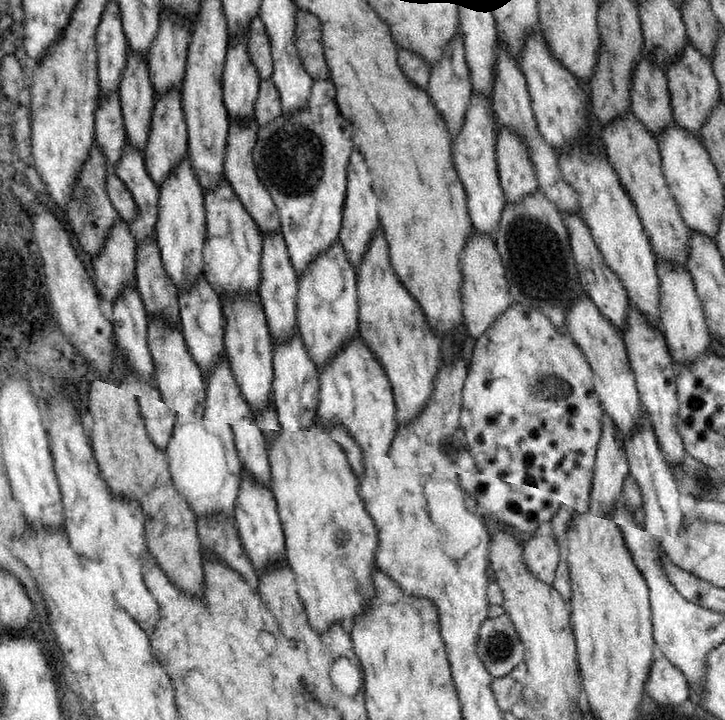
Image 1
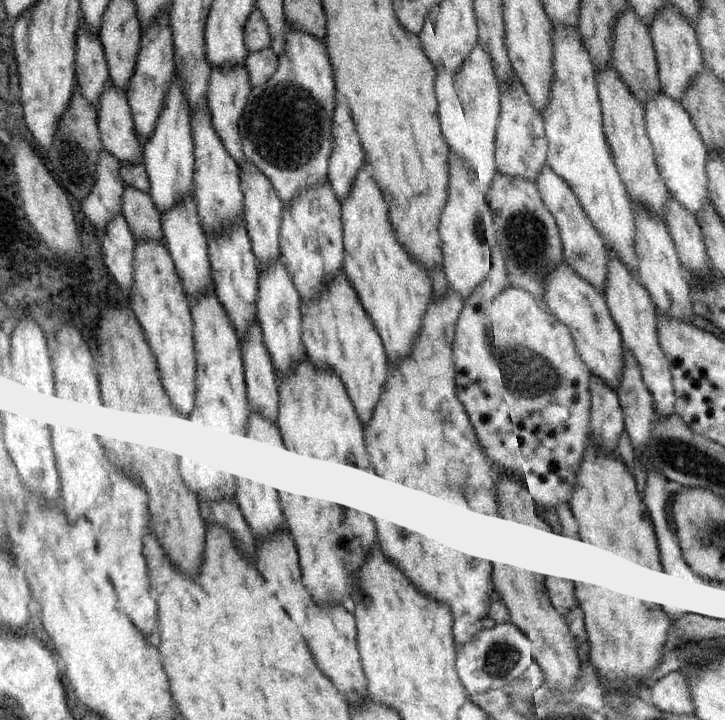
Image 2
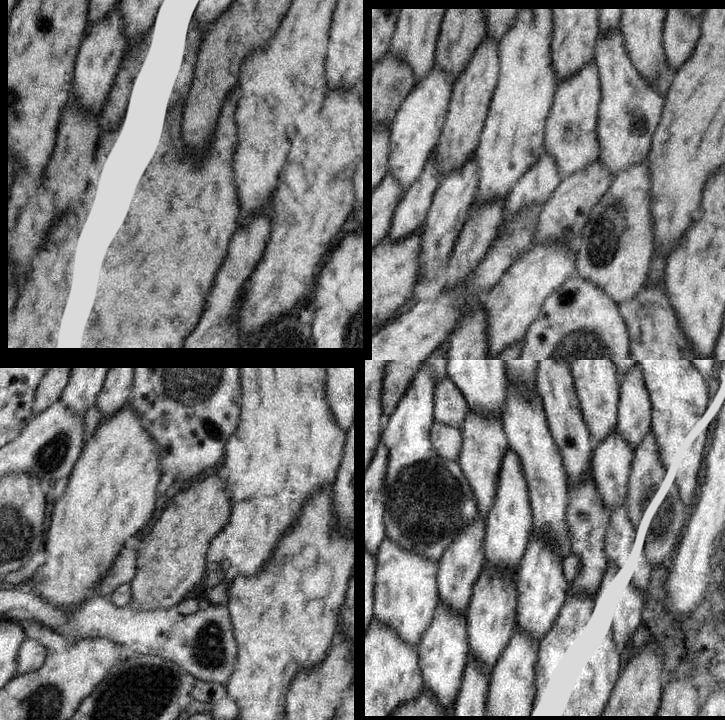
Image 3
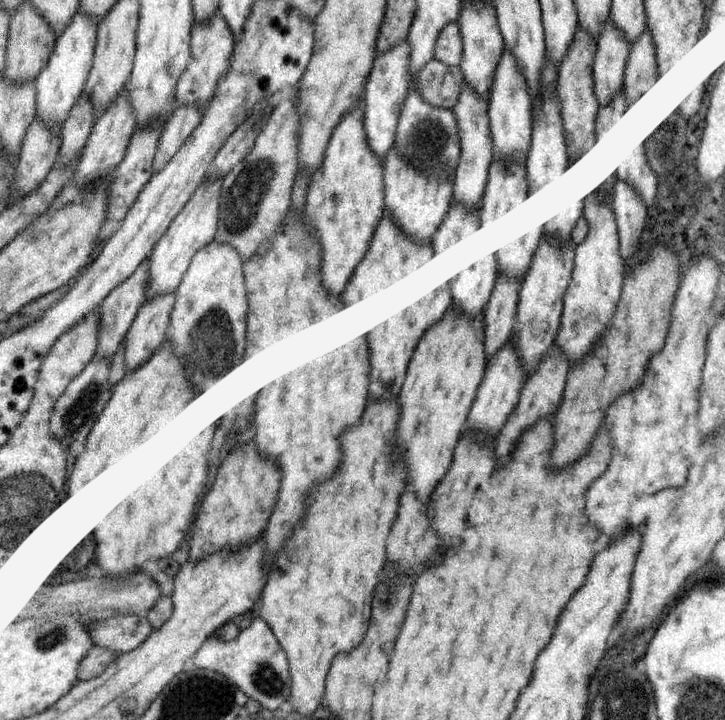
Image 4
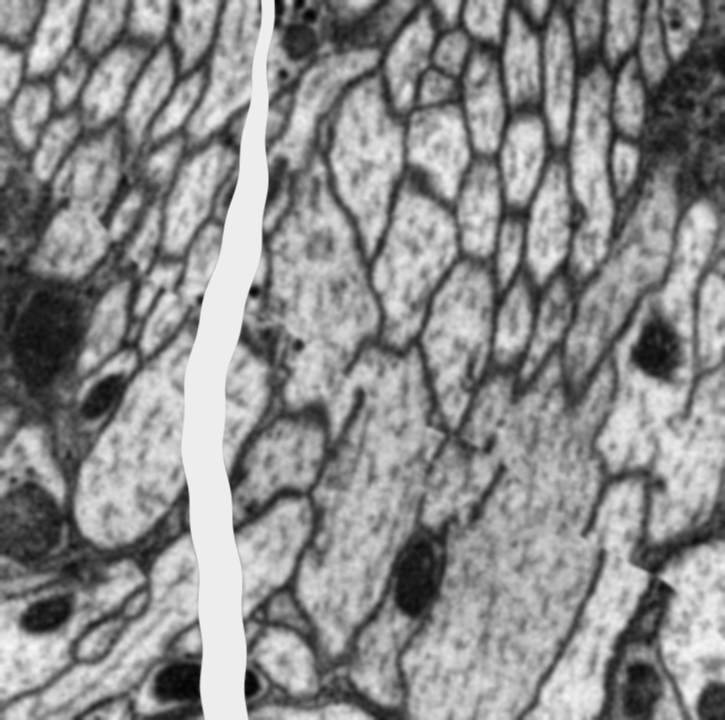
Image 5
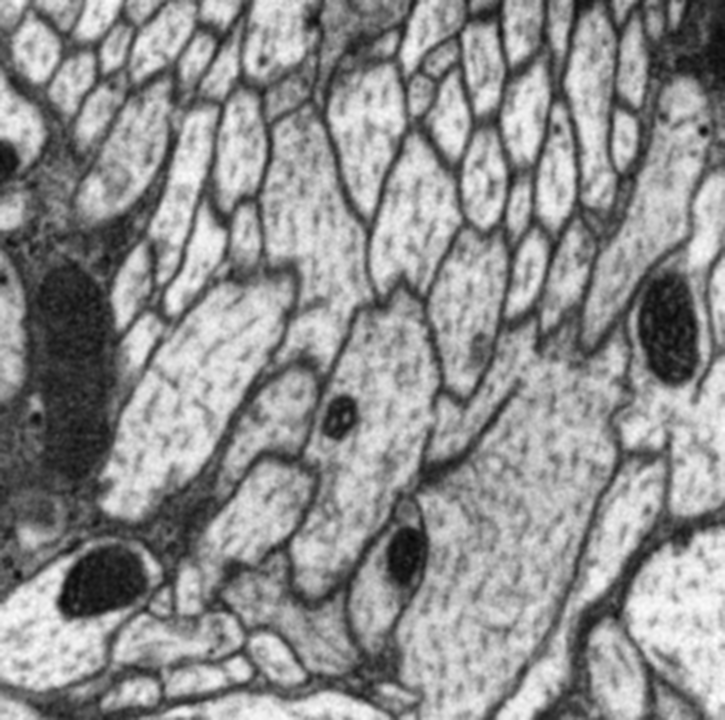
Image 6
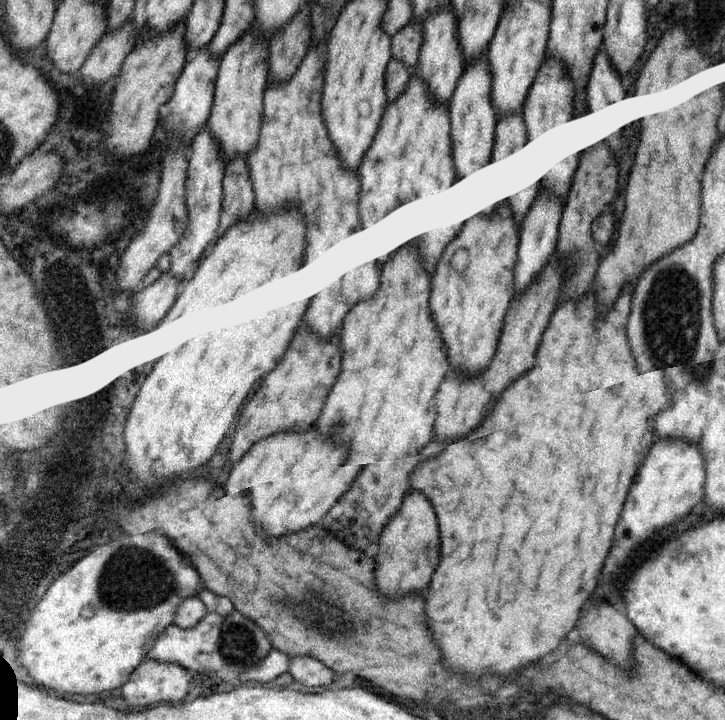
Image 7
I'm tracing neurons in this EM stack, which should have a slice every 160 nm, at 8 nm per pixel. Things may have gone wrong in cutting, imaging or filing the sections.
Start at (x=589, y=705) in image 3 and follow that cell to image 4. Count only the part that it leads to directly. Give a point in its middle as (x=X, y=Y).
(x=596, y=289)

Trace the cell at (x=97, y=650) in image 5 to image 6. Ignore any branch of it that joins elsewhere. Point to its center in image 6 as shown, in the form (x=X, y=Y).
(x=145, y=640)

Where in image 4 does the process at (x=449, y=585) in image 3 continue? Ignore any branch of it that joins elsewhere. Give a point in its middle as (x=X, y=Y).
(x=472, y=112)

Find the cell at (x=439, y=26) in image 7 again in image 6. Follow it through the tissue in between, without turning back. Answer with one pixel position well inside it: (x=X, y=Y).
(x=449, y=124)

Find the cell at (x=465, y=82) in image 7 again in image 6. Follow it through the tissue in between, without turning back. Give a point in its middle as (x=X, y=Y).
(x=485, y=178)

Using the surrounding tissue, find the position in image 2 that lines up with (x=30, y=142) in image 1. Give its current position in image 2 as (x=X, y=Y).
(x=17, y=121)

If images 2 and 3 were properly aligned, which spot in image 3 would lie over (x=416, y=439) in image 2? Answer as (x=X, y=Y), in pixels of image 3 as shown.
(x=289, y=470)

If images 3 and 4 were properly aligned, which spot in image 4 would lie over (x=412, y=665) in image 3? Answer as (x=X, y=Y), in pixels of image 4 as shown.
(x=433, y=324)

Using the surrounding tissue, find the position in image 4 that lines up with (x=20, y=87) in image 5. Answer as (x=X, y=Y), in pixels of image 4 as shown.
(x=42, y=86)

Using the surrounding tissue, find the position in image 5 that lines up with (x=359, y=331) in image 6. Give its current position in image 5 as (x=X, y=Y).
(x=370, y=325)

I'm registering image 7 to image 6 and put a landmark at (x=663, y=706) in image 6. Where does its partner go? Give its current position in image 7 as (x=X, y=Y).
(x=682, y=718)

